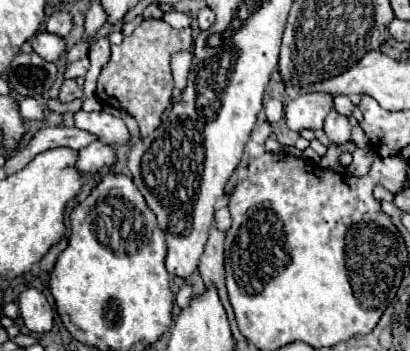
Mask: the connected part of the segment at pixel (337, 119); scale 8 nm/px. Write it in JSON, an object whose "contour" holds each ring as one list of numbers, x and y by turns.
{"contour":[[330,111,330,115,326,117,326,123,324,123,324,131,326,135,330,137,332,143,346,143,350,141,350,135,352,135,352,127,348,123,348,119,344,115,340,115,338,111]]}

